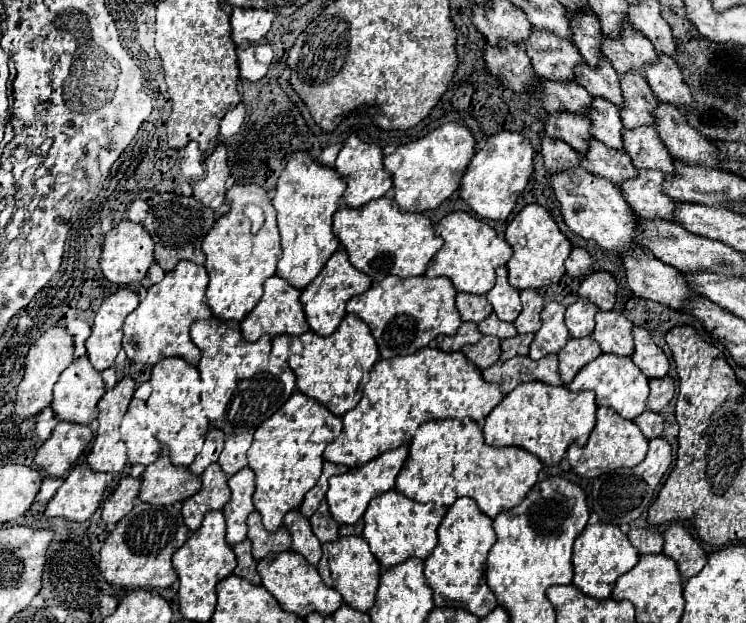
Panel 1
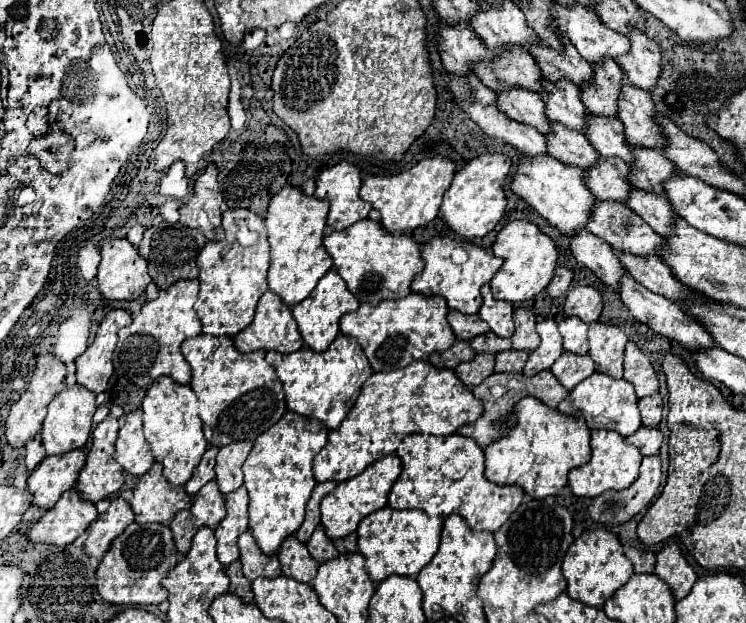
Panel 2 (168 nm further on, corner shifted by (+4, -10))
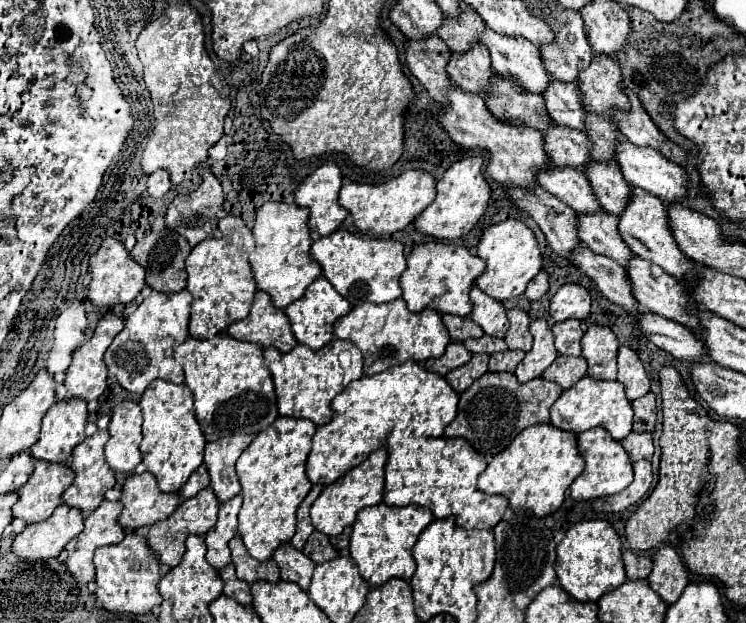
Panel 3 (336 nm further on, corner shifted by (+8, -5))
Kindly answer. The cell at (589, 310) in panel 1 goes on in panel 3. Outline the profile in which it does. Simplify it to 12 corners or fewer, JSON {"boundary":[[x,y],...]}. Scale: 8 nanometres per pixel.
{"boundary":[[578,319],[552,325],[556,349],[562,355],[582,355]]}

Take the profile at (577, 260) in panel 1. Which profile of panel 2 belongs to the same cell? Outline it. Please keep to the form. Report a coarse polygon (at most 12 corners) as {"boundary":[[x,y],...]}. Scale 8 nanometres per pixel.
{"boundary":[[556,268],[546,292],[552,298],[570,288],[572,272]]}

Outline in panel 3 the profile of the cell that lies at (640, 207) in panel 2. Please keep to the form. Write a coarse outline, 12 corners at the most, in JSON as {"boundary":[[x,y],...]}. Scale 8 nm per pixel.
{"boundary":[[618,163],[586,169],[602,209],[622,215],[634,187]]}

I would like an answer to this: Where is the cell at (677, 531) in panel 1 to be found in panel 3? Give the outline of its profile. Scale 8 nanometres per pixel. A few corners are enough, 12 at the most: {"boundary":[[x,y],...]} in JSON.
{"boundary":[[672,547],[658,549],[648,583],[668,605],[688,585]]}

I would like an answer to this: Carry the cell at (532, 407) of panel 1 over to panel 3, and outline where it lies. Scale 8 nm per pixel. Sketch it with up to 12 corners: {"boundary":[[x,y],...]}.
{"boundary":[[526,427],[478,489],[554,513],[584,471],[578,435]]}

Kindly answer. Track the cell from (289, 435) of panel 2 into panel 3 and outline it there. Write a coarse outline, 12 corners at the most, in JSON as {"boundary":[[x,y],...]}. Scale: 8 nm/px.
{"boundary":[[278,417],[236,463],[238,531],[270,559],[312,487],[316,425]]}

